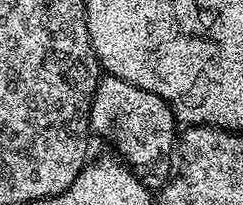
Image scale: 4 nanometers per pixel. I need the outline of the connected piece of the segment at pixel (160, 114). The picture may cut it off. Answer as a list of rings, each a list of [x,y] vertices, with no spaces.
[[[109,76],[99,77],[98,87],[94,93],[94,102],[90,105],[90,124],[95,135],[107,138],[115,146],[117,157],[129,166],[133,174],[140,178],[149,179],[150,166],[156,162],[156,154],[165,148],[166,142],[173,141],[176,134],[176,119],[172,108],[156,92],[142,90],[139,86],[133,86],[131,82],[125,82],[119,78]]]

